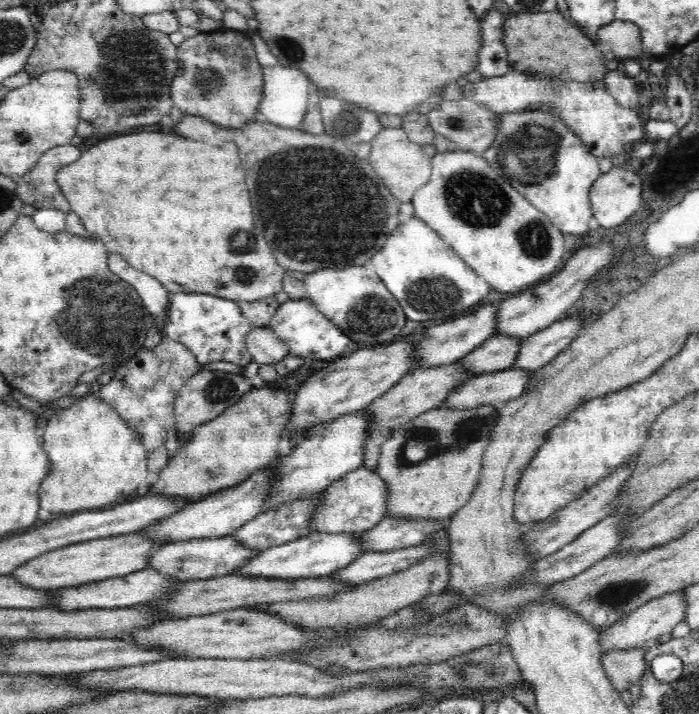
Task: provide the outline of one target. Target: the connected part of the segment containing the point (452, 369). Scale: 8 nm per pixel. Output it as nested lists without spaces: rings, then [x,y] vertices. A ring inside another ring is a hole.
[[[458,361],[440,366],[416,369],[412,374],[406,374],[386,394],[382,394],[380,398],[375,398],[370,402],[365,410],[368,413],[368,417],[370,417],[370,421],[372,421],[372,424],[370,424],[372,435],[363,455],[363,467],[375,470],[378,467],[380,448],[382,448],[386,440],[392,438],[392,434],[394,434],[397,426],[410,422],[419,414],[432,409],[442,408],[444,402],[446,402],[446,398],[454,392],[454,388],[458,388],[462,382],[466,382],[472,376],[476,376],[476,374],[472,374],[470,371],[461,368]]]

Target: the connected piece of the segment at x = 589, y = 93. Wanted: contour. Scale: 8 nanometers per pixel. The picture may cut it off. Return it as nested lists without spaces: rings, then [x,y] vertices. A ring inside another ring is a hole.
[[[512,69],[502,76],[483,77],[477,83],[464,83],[464,90],[464,98],[496,113],[513,113],[538,107],[558,113],[572,133],[578,135],[582,145],[595,157],[612,158],[614,154],[624,152],[622,146],[625,143],[635,144],[646,138],[640,110],[620,106],[603,81],[560,82],[553,76],[548,78],[543,74],[522,74],[522,71]]]

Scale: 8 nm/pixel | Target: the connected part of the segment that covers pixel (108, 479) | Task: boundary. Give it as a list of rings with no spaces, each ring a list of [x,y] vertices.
[[[90,394],[66,409],[60,409],[41,432],[44,450],[50,460],[50,474],[40,488],[40,506],[50,512],[74,512],[110,508],[120,498],[132,494],[148,475],[149,452],[142,445],[138,432],[132,430],[125,420],[108,403]]]

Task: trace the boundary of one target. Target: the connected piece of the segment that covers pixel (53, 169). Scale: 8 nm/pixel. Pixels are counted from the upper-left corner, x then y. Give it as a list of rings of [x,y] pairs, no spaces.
[[[70,144],[56,146],[47,150],[34,165],[34,168],[17,179],[16,194],[24,204],[35,209],[60,209],[68,214],[70,204],[60,185],[56,182],[56,173],[63,166],[76,162],[80,150]]]

